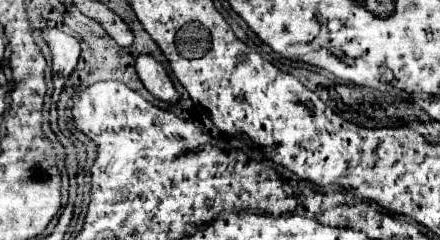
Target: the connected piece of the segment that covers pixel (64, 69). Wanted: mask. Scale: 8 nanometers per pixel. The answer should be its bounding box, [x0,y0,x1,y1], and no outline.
[42,27,80,101]

